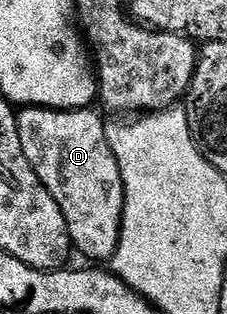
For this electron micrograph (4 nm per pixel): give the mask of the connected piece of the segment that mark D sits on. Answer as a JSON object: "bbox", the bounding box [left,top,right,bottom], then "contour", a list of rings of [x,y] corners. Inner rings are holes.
{"bbox":[16,107,124,260],"contour":[[[26,107],[16,116],[18,137],[22,141],[22,153],[26,153],[26,161],[38,173],[38,181],[50,189],[50,197],[58,201],[58,209],[62,209],[62,217],[66,217],[68,232],[72,238],[72,246],[81,251],[88,259],[111,260],[118,249],[122,217],[124,216],[124,186],[122,173],[118,169],[118,161],[108,144],[104,132],[105,120],[95,115],[95,110],[53,111],[51,107]]]}

